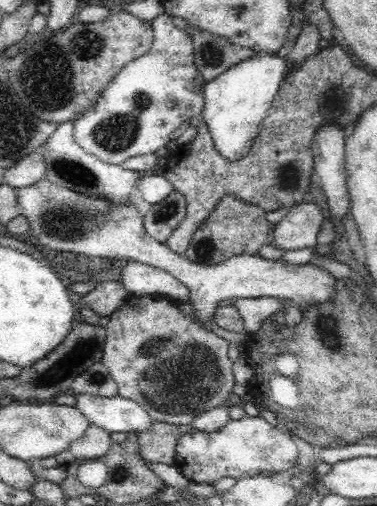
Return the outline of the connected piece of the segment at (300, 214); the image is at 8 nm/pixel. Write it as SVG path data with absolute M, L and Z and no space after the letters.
M306 201L295 205L271 227L269 243L287 251L317 246L317 234L323 219L323 212L317 204Z

